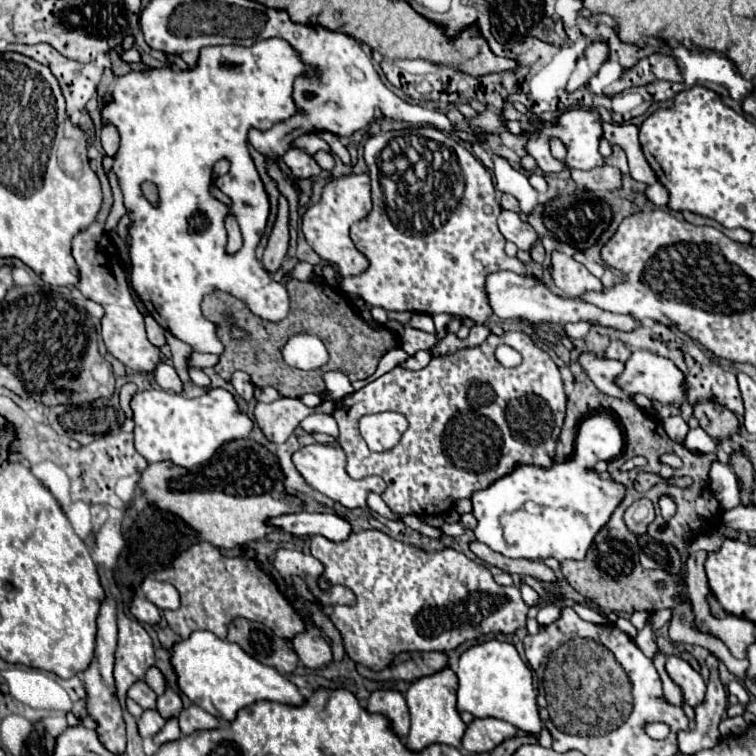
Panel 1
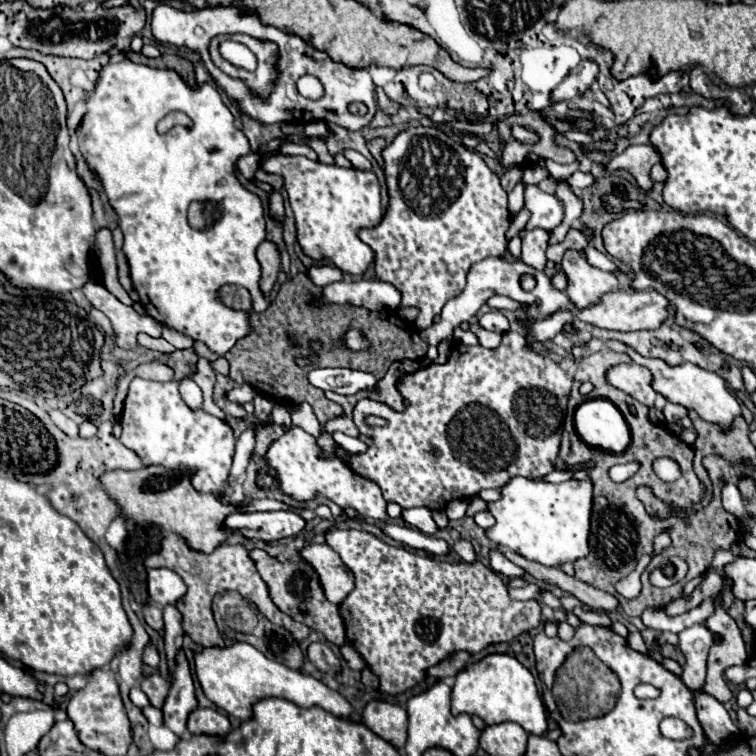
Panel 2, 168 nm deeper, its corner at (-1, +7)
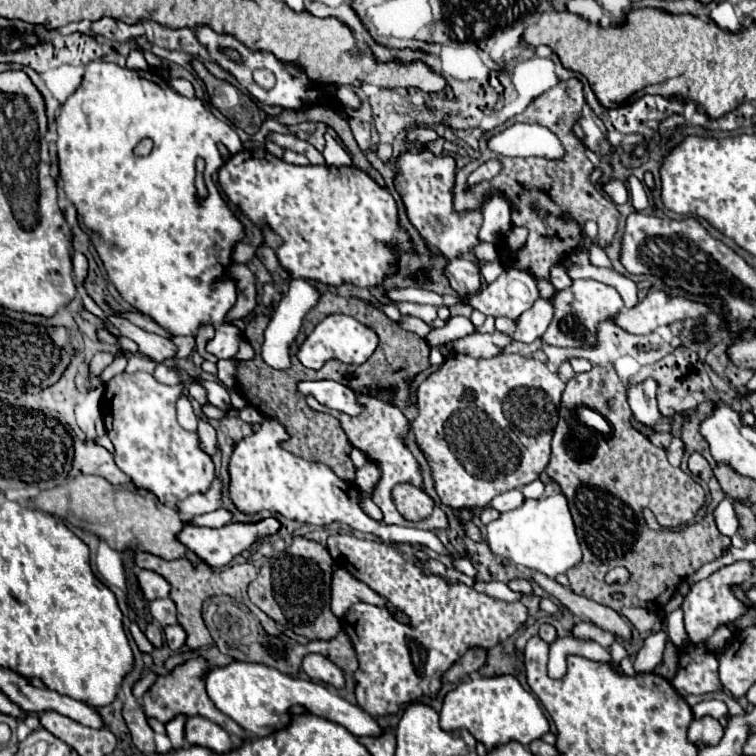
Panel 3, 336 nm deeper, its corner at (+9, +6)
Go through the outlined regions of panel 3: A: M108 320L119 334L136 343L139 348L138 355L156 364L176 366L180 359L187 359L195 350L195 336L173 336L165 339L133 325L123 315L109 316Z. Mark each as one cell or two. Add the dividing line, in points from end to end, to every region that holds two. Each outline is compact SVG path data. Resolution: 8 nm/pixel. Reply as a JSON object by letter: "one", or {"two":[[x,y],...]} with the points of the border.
{"A":{"two":[[171,339],[176,347],[176,352],[174,356],[167,358],[163,363]]}}

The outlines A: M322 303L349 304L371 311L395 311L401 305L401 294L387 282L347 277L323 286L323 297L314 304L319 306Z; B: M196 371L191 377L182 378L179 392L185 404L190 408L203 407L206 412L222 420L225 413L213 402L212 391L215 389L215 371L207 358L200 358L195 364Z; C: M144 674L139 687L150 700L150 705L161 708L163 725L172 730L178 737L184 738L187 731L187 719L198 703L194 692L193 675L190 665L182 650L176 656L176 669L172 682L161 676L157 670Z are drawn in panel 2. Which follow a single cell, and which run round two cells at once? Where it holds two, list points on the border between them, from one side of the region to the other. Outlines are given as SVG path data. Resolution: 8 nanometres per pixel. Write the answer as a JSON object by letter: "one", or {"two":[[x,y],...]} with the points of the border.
{"A":"one","B":{"two":[[191,377],[202,392],[203,406]]},"C":{"two":[[171,683],[163,699],[161,709]]}}

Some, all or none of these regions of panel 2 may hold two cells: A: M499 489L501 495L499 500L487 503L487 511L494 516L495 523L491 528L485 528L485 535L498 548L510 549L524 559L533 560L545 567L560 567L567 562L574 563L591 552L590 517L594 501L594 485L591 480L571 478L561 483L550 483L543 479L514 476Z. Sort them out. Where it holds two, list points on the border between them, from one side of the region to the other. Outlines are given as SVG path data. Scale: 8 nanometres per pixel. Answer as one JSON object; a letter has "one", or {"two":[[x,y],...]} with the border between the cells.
{"A":"one"}

